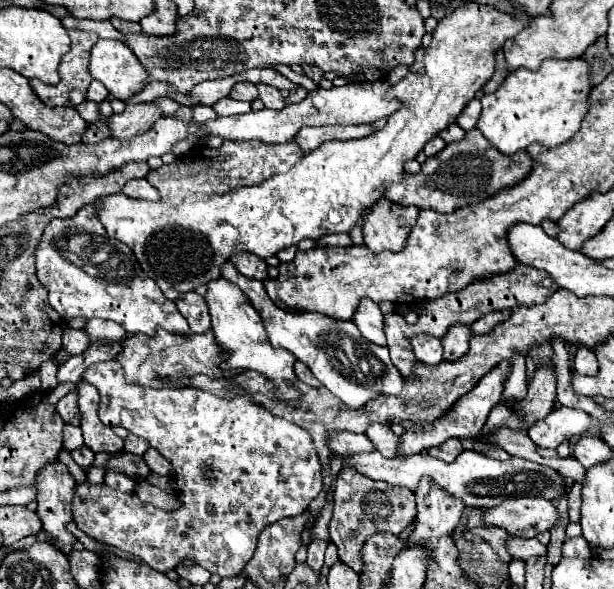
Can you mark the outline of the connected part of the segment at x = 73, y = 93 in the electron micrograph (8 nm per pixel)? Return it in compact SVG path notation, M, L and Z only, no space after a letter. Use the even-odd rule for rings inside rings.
M69 30L71 38L71 50L63 56L59 64L59 84L49 86L41 80L29 80L31 88L37 92L37 96L49 104L49 106L69 106L75 108L85 100L87 88L91 84L89 74L89 54L91 48L97 44L99 36L81 32L81 30Z

